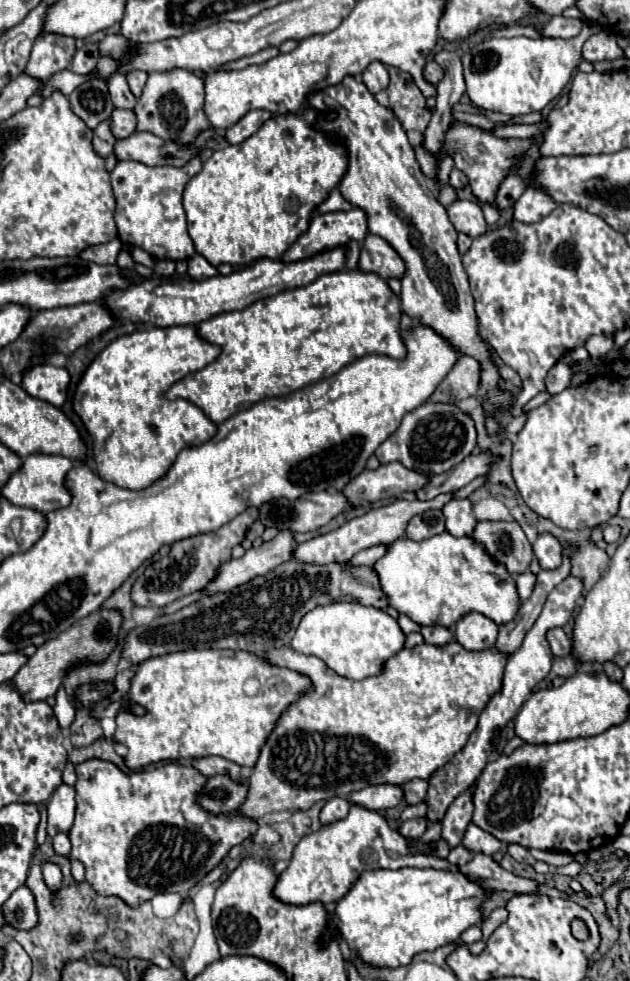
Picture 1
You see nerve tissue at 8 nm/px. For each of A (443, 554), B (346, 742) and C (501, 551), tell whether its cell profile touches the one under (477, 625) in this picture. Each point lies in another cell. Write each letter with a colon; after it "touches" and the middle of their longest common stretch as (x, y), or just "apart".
A: touches (479, 613)
B: touches (468, 649)
C: apart

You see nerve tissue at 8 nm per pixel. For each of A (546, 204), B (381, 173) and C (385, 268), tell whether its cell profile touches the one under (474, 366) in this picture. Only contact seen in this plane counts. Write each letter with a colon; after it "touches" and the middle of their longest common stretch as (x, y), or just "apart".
A: apart
B: touches (479, 363)
C: apart

